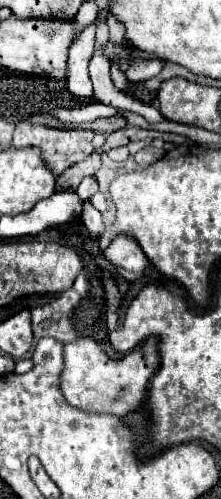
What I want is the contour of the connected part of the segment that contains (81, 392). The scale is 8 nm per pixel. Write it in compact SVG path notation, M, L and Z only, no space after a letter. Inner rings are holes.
M79 337L77 341L63 345L63 357L65 361L61 373L61 393L65 395L65 399L73 407L117 417L123 417L125 413L139 407L147 393L151 377L159 369L159 345L155 337L147 339L119 361L109 359L91 337Z

